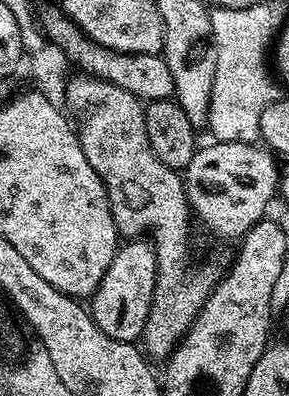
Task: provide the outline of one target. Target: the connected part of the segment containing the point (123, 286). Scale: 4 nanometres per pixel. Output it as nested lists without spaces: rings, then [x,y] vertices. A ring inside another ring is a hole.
[[[144,237],[121,242],[116,248],[114,261],[110,261],[110,269],[106,269],[98,289],[90,296],[90,314],[94,325],[118,341],[131,343],[139,340],[144,332],[155,284],[155,246]]]

